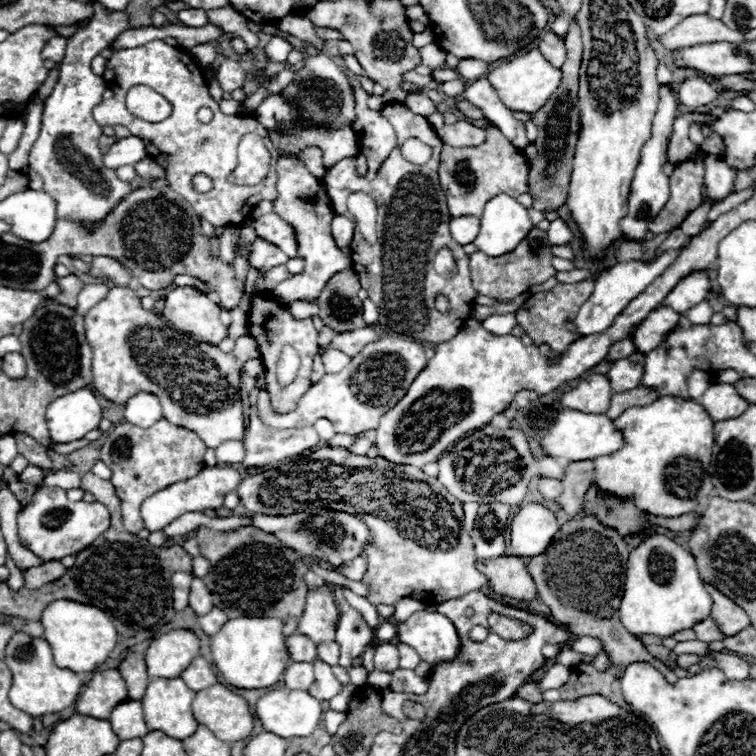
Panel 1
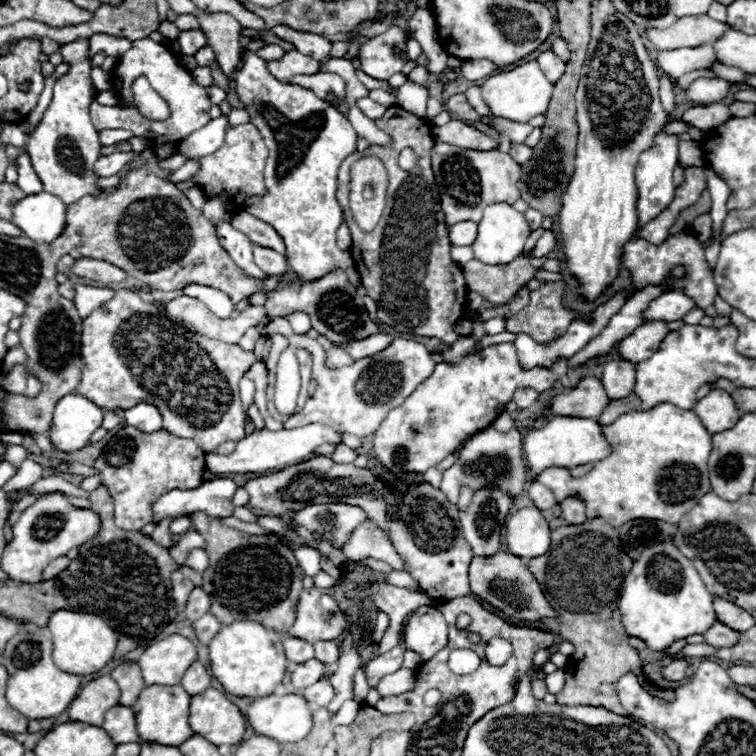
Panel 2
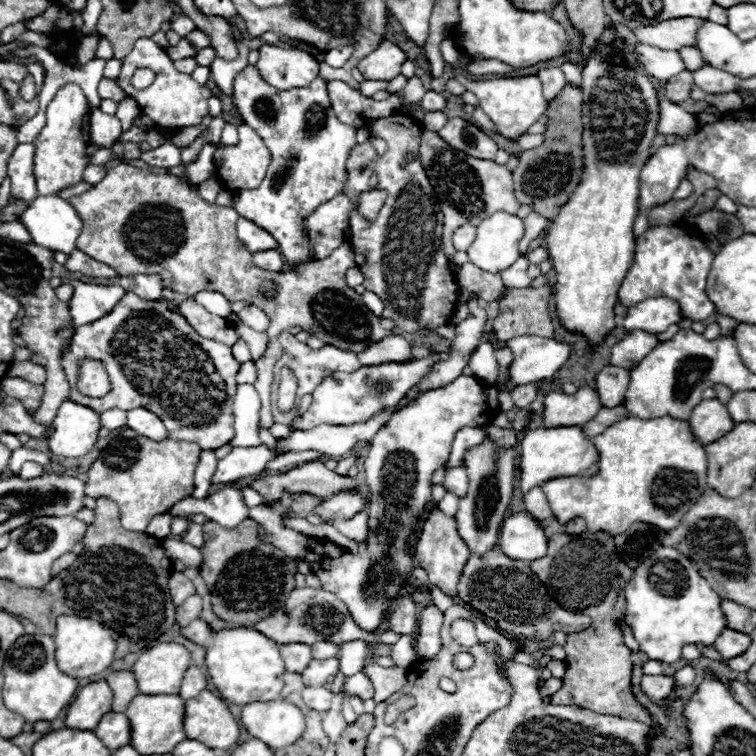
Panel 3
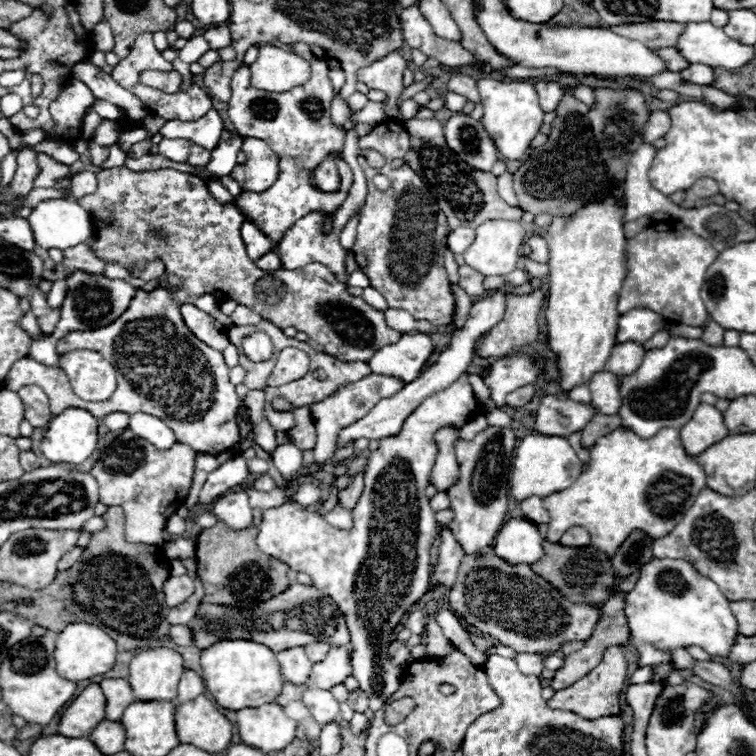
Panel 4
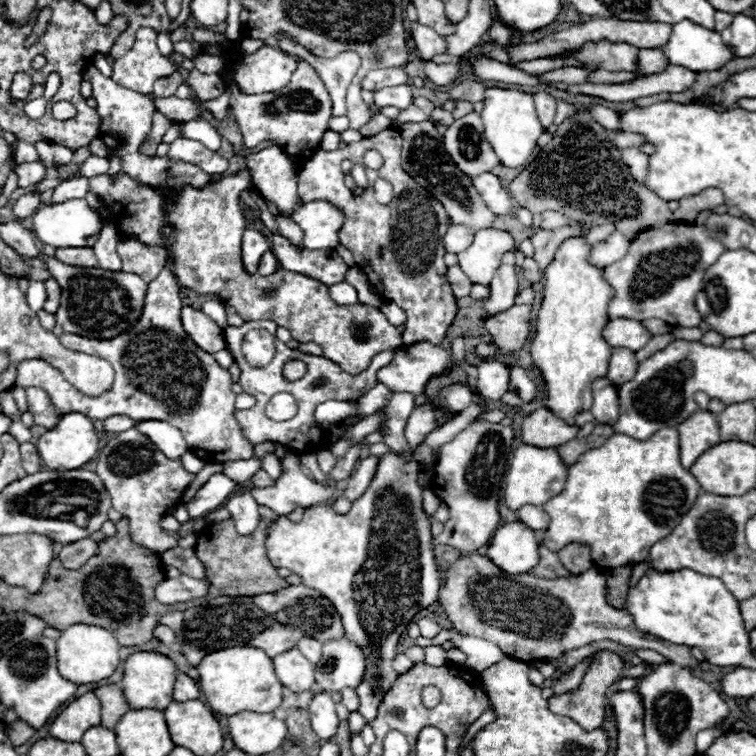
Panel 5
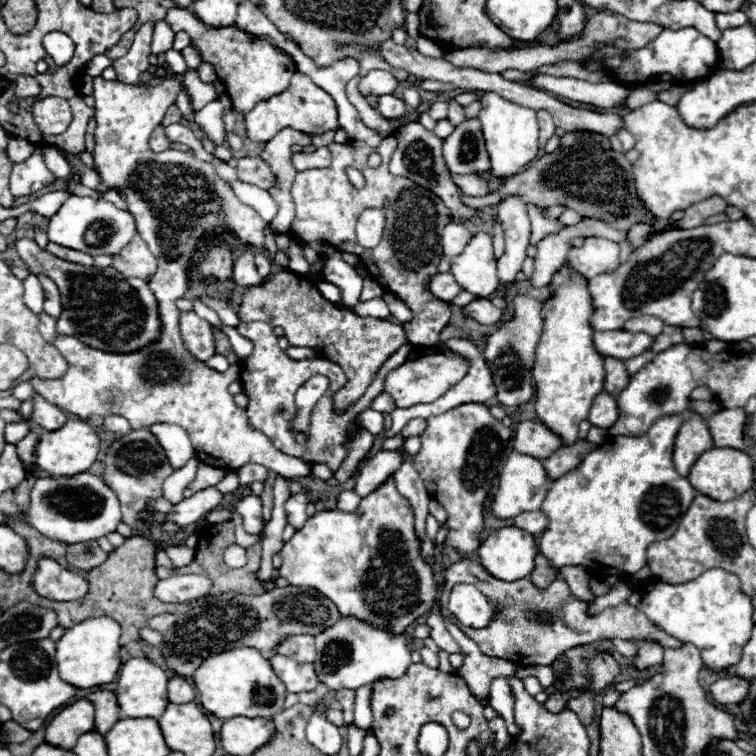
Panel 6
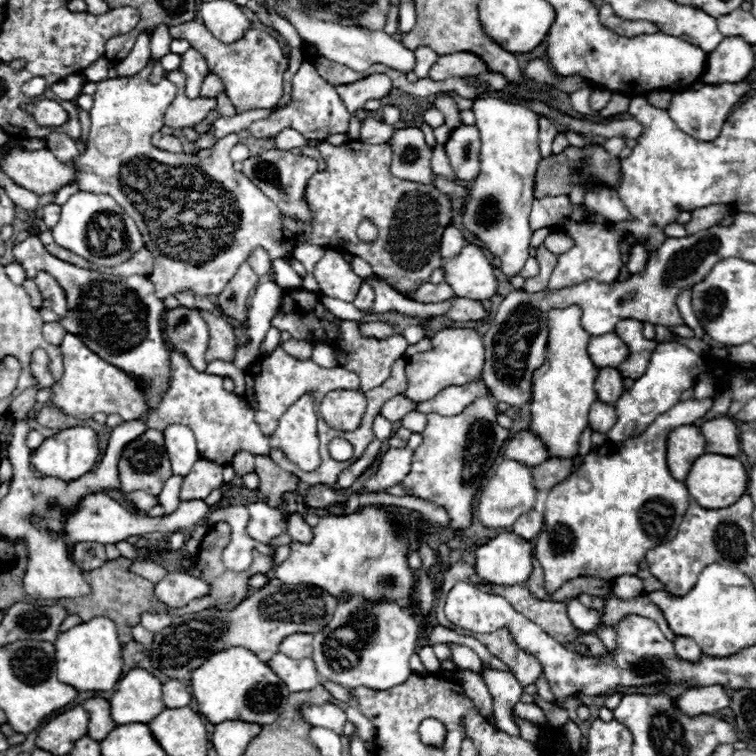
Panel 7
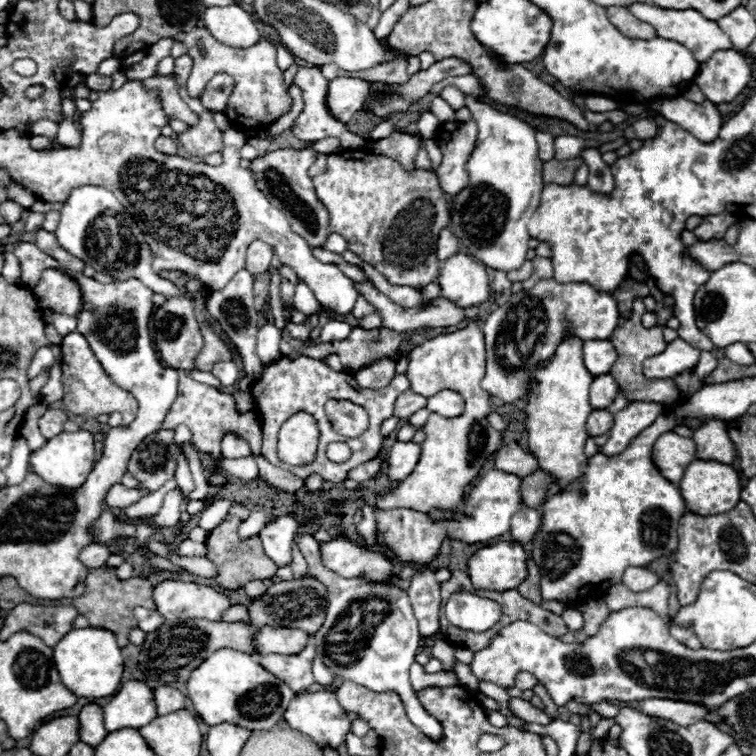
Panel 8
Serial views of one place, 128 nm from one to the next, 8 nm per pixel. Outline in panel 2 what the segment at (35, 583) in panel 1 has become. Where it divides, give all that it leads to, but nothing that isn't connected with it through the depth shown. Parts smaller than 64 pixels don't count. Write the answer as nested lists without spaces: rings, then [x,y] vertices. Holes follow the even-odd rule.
[[[68,556],[56,558],[54,562],[50,562],[50,564],[46,566],[46,570],[44,570],[44,580],[50,580],[50,578],[58,576],[64,568],[68,568],[68,564],[70,564],[70,558],[68,558]]]

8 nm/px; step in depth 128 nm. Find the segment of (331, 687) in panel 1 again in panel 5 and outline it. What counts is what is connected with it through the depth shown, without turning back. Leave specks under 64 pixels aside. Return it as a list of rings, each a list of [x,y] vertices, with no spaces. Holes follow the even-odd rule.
[[[318,692],[312,696],[310,706],[310,724],[312,730],[318,734],[320,740],[334,740],[338,730],[338,716],[336,716],[336,702],[330,698],[328,692]]]

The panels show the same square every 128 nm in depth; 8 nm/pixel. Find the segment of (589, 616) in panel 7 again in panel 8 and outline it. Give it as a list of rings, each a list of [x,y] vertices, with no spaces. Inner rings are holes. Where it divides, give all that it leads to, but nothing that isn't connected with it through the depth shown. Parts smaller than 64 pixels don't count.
[[[572,606],[572,608],[566,608],[564,614],[562,614],[566,626],[570,630],[580,630],[584,626],[584,620],[582,620],[582,612],[578,610],[578,606]]]

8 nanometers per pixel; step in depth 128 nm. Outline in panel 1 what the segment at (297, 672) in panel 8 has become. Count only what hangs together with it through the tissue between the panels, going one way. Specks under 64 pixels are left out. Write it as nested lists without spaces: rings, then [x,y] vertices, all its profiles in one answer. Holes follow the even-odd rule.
[[[302,634],[288,636],[286,648],[294,662],[314,662],[316,660],[316,644]]]

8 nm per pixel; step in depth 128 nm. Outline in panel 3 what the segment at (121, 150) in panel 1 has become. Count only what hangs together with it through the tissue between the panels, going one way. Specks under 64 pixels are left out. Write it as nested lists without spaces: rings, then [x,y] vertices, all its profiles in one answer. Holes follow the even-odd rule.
[[[88,166],[86,170],[84,170],[84,182],[88,182],[88,184],[92,184],[92,186],[96,186],[102,178],[104,178],[104,174],[106,174],[106,168],[104,166]]]

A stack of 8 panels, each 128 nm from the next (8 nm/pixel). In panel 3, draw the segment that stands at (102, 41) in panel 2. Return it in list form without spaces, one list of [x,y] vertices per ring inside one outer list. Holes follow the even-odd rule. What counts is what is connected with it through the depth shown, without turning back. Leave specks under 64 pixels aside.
[[[86,36],[86,38],[82,38],[80,42],[78,42],[78,50],[76,50],[76,58],[78,58],[78,62],[82,62],[82,64],[86,64],[86,62],[90,62],[90,60],[94,60],[96,56],[96,46],[98,46],[98,36]]]

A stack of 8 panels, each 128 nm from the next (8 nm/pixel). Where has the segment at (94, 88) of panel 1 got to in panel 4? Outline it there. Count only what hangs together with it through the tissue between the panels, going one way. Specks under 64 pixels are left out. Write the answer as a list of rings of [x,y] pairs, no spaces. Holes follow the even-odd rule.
[[[71,79],[62,94],[50,104],[50,114],[58,126],[58,142],[70,144],[78,138],[78,126],[86,108],[94,104],[94,96],[84,82]],[[38,154],[38,164],[40,164],[40,174],[38,174],[36,182],[34,182],[34,188],[50,188],[60,178],[70,176],[68,166],[62,166],[62,164],[54,162],[52,158],[48,158],[44,154]]]

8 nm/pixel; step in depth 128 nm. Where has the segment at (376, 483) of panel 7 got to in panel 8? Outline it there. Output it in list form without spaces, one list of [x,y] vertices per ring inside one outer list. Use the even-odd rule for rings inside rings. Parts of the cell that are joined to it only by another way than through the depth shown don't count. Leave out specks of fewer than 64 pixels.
[[[396,442],[388,456],[388,466],[390,466],[388,476],[392,480],[402,482],[406,476],[410,476],[410,472],[418,464],[420,452],[422,452],[422,446],[416,442]]]

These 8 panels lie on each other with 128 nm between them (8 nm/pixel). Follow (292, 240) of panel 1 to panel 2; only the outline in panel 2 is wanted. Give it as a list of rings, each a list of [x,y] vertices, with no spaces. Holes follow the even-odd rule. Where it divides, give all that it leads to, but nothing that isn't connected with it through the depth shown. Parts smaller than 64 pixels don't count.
[[[240,212],[240,214],[234,216],[232,226],[236,230],[244,232],[254,244],[258,244],[258,246],[270,246],[270,248],[286,254],[286,248],[284,248],[282,238],[278,236],[278,232],[270,224],[258,220],[258,218],[254,218],[254,216],[246,214],[246,212]]]

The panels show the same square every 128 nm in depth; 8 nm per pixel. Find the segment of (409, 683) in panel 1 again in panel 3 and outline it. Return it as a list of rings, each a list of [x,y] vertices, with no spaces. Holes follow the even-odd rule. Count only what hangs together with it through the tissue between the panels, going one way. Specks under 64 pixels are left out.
[[[372,656],[366,658],[364,672],[374,686],[374,702],[384,702],[388,696],[398,692],[406,684],[406,668],[382,668],[372,662]]]

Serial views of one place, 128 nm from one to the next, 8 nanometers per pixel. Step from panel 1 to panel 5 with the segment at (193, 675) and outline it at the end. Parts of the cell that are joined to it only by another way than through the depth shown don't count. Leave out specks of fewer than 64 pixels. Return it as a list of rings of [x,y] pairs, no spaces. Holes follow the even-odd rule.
[[[178,674],[176,682],[174,682],[174,690],[172,690],[172,698],[176,702],[186,702],[186,700],[196,700],[200,696],[200,688],[198,684],[188,678],[186,674]]]

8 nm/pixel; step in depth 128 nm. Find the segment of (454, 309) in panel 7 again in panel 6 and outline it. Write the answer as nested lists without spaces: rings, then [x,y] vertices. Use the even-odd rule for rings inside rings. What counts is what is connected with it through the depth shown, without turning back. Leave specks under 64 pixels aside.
[[[474,298],[470,304],[462,308],[466,318],[472,318],[480,324],[496,324],[502,318],[502,310],[496,308],[490,300],[486,298]]]

